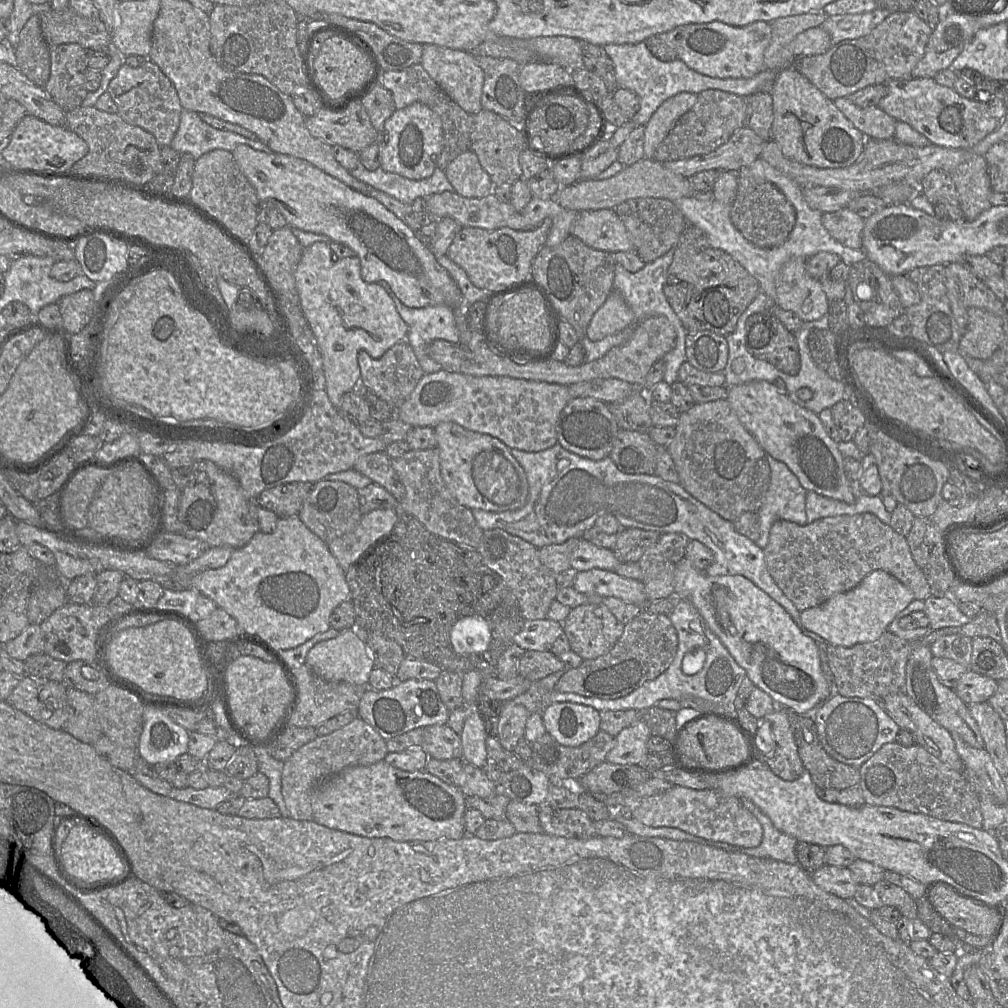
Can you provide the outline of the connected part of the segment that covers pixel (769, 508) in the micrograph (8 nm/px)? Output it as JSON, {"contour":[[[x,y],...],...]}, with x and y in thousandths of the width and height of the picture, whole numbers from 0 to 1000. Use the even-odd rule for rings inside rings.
{"contour":[[[760,449],[764,462],[764,481],[757,494],[755,503],[750,507],[754,531],[749,539],[754,544],[762,540],[766,521],[772,516],[788,518],[792,521],[802,520],[800,511],[801,486],[796,483],[790,471],[779,459]]]}

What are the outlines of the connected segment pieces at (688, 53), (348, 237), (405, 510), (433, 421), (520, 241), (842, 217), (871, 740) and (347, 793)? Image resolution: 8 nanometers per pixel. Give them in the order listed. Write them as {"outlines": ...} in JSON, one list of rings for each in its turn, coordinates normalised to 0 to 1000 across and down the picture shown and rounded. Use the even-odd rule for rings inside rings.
{"outlines":[[[[713,21],[675,26],[676,39],[672,59],[685,68],[707,77],[748,76],[757,68],[758,52],[765,40],[764,24],[750,21],[738,27],[728,27]]],[[[245,144],[230,150],[239,171],[252,186],[259,205],[277,208],[289,226],[326,234],[347,245],[356,256],[362,280],[383,279],[404,305],[459,304],[458,290],[427,246],[374,197],[356,190],[308,161],[279,152],[263,152]]],[[[435,445],[407,446],[388,459],[402,483],[402,492],[396,498],[398,509],[415,515],[427,528],[438,534],[473,545],[480,527],[468,506],[457,501],[444,487],[438,471]]],[[[438,366],[422,371],[403,398],[392,407],[393,414],[409,424],[432,425],[438,419],[450,419],[463,427],[487,432],[506,445],[535,448],[554,439],[553,420],[558,407],[566,396],[568,394],[561,382],[502,373],[472,374]]],[[[542,216],[528,228],[459,225],[451,234],[442,253],[462,270],[472,285],[484,289],[494,288],[526,274],[529,258],[541,243],[547,223],[547,217]]],[[[836,206],[815,213],[815,223],[832,241],[845,247],[855,247],[858,217],[847,209]]],[[[826,687],[807,706],[813,734],[827,753],[852,762],[877,738],[888,735],[894,722],[878,706],[871,694],[837,691]]],[[[381,753],[365,760],[340,764],[314,778],[309,788],[311,813],[325,821],[365,831],[388,831],[392,834],[430,834],[455,832],[462,827],[460,808],[462,790],[455,781],[438,775],[421,764],[403,765],[390,761]]]]}

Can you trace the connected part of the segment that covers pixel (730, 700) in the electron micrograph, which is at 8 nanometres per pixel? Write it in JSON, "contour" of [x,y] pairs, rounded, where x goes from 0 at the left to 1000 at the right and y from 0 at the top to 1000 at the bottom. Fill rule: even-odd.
{"contour":[[[672,594],[670,601],[663,609],[673,630],[673,642],[665,661],[648,675],[644,675],[630,684],[625,688],[613,693],[595,693],[580,691],[571,688],[558,688],[551,685],[555,674],[562,667],[558,665],[547,669],[533,677],[528,677],[526,683],[519,688],[511,691],[506,696],[519,699],[526,705],[538,707],[540,702],[553,696],[568,696],[585,700],[592,705],[616,705],[632,704],[637,706],[649,699],[667,705],[673,705],[677,701],[688,701],[694,707],[701,705],[718,705],[730,709],[729,693],[733,681],[741,671],[724,649],[719,640],[701,621],[700,617],[687,598],[680,594]],[[682,649],[688,653],[693,653],[694,666],[688,670],[682,670],[677,666],[677,656]]]}

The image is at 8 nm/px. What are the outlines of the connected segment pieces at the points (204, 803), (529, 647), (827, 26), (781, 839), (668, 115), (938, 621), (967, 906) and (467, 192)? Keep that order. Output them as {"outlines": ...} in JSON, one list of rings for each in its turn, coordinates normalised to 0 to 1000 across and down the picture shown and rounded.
{"outlines":[[[[185,781],[182,783],[170,782],[167,791],[175,795],[188,797],[198,802],[214,803],[220,796],[229,793],[233,789],[222,781],[205,781],[192,783]]],[[[522,615],[519,625],[511,630],[510,639],[522,646],[547,646],[559,627],[559,618],[550,615]]],[[[869,8],[855,14],[833,14],[821,16],[813,27],[824,37],[825,45],[837,40],[857,37],[876,22],[884,12]]],[[[735,792],[742,803],[754,815],[757,821],[757,832],[753,839],[748,841],[734,841],[734,845],[750,851],[766,852],[782,857],[791,857],[792,852],[789,840],[791,832],[773,824],[764,812],[759,809],[746,795]]],[[[676,91],[660,99],[639,124],[640,157],[649,158],[654,143],[671,121],[690,102],[691,93]]],[[[927,591],[918,595],[906,595],[888,614],[896,613],[907,606],[916,606],[921,611],[922,622],[925,625],[952,622],[963,615],[951,604],[948,594]]],[[[939,876],[924,877],[919,890],[946,921],[977,931],[986,931],[992,922],[995,901],[960,890]]],[[[467,148],[449,158],[441,167],[441,173],[451,190],[463,196],[478,196],[490,188],[486,175]]]]}

